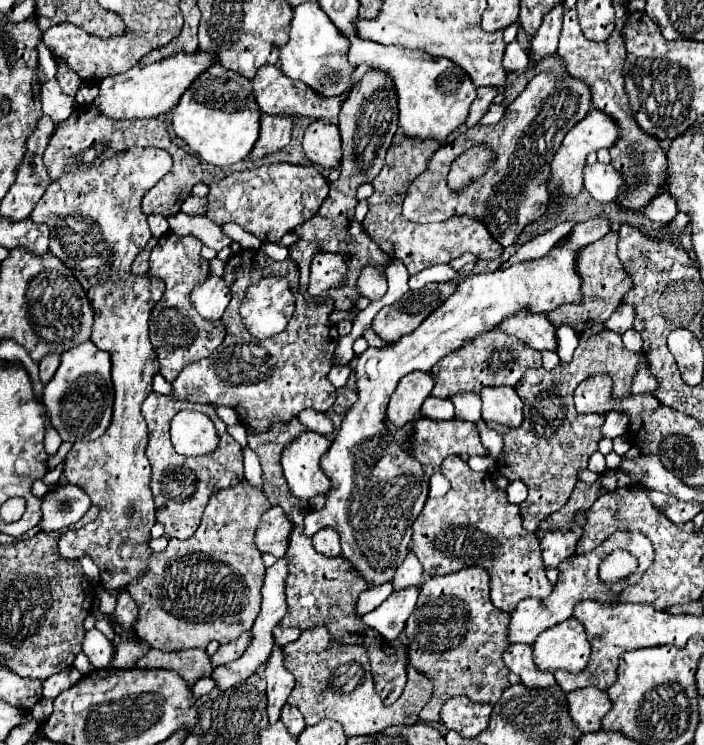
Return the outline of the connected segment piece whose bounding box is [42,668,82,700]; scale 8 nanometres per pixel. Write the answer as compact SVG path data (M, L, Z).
M68 668L68 670L62 670L54 676L48 676L42 680L42 696L44 698L56 698L60 692L64 692L66 688L74 686L82 676L78 674L76 668Z

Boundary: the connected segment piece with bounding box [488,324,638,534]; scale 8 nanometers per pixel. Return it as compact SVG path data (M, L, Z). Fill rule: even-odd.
M594 324L580 336L580 344L570 364L558 364L556 370L526 370L516 384L518 396L524 400L524 422L518 428L506 428L500 424L488 424L504 438L504 450L498 458L500 474L512 482L522 480L528 486L528 498L520 504L522 526L528 532L536 532L540 522L554 510L560 510L570 498L578 472L588 466L590 456L598 450L598 442L604 438L600 426L604 418L598 414L578 414L574 410L572 394L580 382L596 374L608 374L612 378L612 396L630 396L630 382L638 364L638 354L624 348L622 336L606 330L602 324Z

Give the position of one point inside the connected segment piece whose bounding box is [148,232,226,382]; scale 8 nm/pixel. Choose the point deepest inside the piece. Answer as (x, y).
(180, 336)

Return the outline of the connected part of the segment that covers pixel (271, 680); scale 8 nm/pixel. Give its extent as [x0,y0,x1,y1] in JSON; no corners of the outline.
[266,646,294,724]

